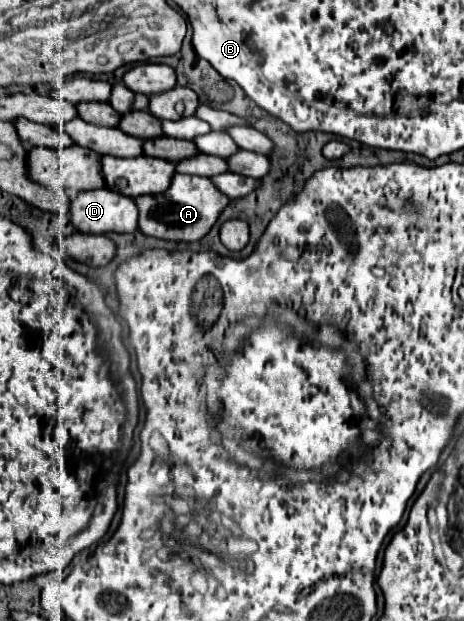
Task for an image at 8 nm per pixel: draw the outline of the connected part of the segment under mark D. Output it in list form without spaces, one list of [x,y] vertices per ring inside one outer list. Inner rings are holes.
[[[111,189],[77,193],[71,201],[69,215],[81,233],[131,233],[137,229],[135,201]]]

